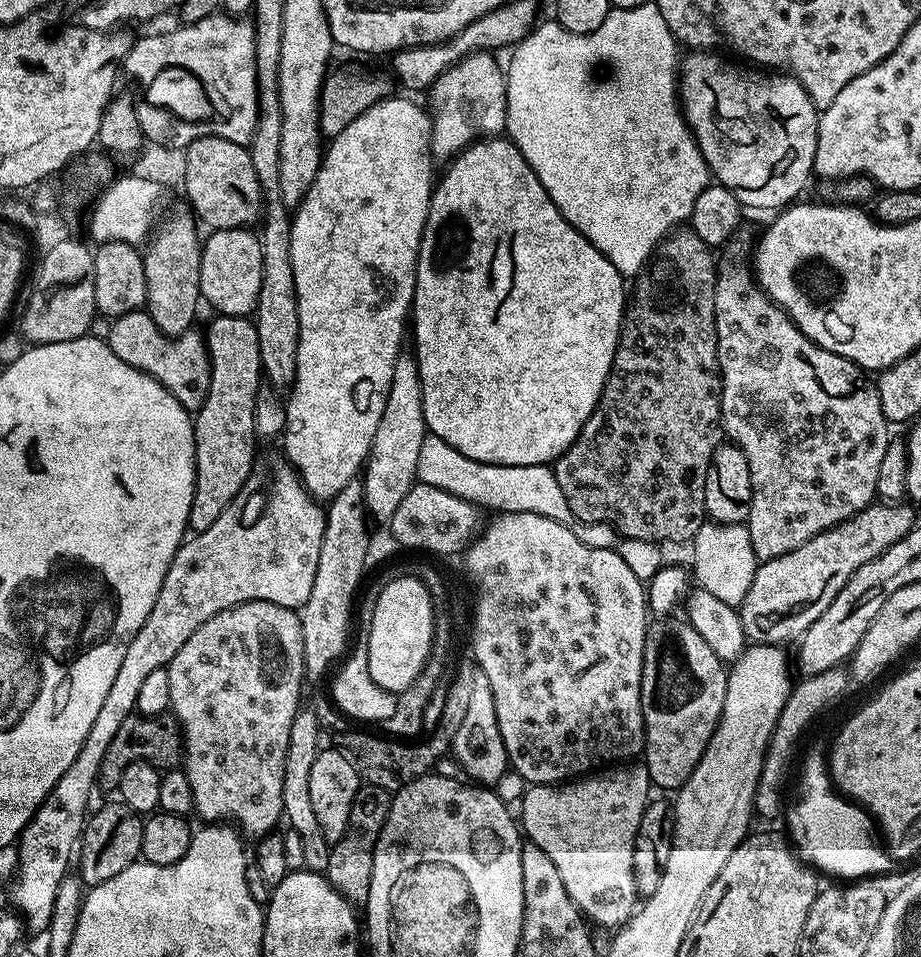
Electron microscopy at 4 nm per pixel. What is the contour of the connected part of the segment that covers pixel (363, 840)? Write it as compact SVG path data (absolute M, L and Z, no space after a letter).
M361 783L350 806L350 822L346 822L346 834L330 847L330 862L323 875L349 902L367 901L370 894L370 878L374 872L374 854L378 838L386 826L386 818L392 809L393 793L382 786Z

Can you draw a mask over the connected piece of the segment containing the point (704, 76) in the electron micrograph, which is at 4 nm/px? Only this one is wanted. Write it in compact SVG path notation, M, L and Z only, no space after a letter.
M696 50L693 51L691 54L692 56L688 56L685 58L683 57L682 60L682 67L679 69L678 72L678 95L680 98L680 106L684 114L684 120L688 123L688 128L692 131L692 136L696 140L696 145L698 146L698 150L702 150L702 158L706 158L706 162L708 163L708 171L714 177L715 183L721 184L722 186L726 186L726 190L730 190L733 192L737 198L739 198L741 205L745 209L748 208L776 208L775 210L783 209L785 206L791 205L793 201L797 199L796 196L799 194L800 191L803 190L804 187L808 184L808 179L813 179L814 173L812 170L812 163L814 162L814 150L816 149L816 122L818 119L818 109L812 105L811 98L806 94L806 90L803 88L798 81L793 78L793 76L789 76L787 74L781 74L775 70L757 70L755 67L752 66L744 66L748 68L739 68L736 64L727 64L726 61L723 60L722 57L716 56L720 54L713 54L711 51L708 50Z

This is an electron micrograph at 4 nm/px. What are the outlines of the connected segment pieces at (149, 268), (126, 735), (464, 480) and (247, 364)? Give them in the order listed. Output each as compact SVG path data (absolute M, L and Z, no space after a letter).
M191 211L172 212L153 227L143 249L144 269L146 270L146 290L148 291L147 312L152 315L158 330L167 336L181 336L189 331L196 320L196 303L201 303L200 295L200 250L202 236L196 233L198 221Z
M134 714L130 718L126 718L126 722L122 722L122 726L118 730L118 734L114 734L114 738L110 741L110 746L106 750L106 758L102 758L102 766L100 767L100 779L98 781L99 791L115 793L120 787L120 779L126 770L126 766L131 764L153 764L158 770L172 770L181 763L184 755L184 733L180 730L180 723L176 717L171 714L163 714L159 716L144 716Z
M428 434L422 442L422 451L418 453L418 470L416 479L426 486L434 486L446 490L446 494L454 494L466 502L476 505L481 510L493 508L493 513L525 512L526 514L542 514L542 518L550 518L566 530L574 533L586 546L595 548L611 548L634 570L634 574L645 582L652 580L660 568L665 567L666 560L661 545L645 540L635 540L629 536L618 539L618 533L610 524L595 524L579 520L570 510L566 498L562 494L562 486L558 486L555 471L547 464L538 466L498 466L490 462L478 462L474 458L466 458L454 446L442 442L442 438Z
M213 315L208 324L206 343L210 362L210 390L206 402L194 413L194 446L196 447L196 481L194 498L188 515L193 533L210 530L218 514L245 491L244 483L256 460L258 437L254 430L254 402L262 386L258 330L246 316Z

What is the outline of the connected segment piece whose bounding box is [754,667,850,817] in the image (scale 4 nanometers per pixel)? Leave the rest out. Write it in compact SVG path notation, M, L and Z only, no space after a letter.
M843 667L822 670L822 674L805 676L793 687L786 698L786 706L782 706L782 714L778 714L778 722L772 731L772 740L768 743L768 752L764 755L764 765L760 771L760 780L756 784L754 812L757 817L772 816L780 808L780 787L784 784L784 775L788 772L788 763L792 760L792 751L800 740L800 735L808 728L808 723L823 708L828 708L850 685L850 676Z

